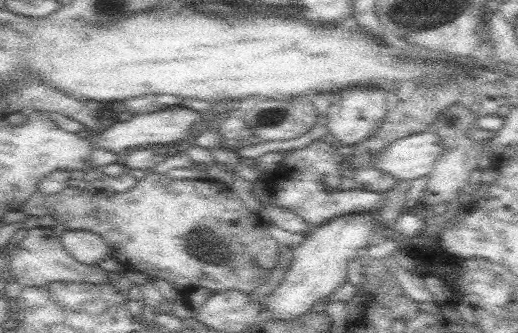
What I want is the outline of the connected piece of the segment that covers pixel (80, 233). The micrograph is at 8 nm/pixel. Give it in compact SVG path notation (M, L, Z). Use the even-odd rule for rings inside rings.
M67 230L62 236L67 253L86 266L101 265L110 258L111 248L98 233L87 230Z

